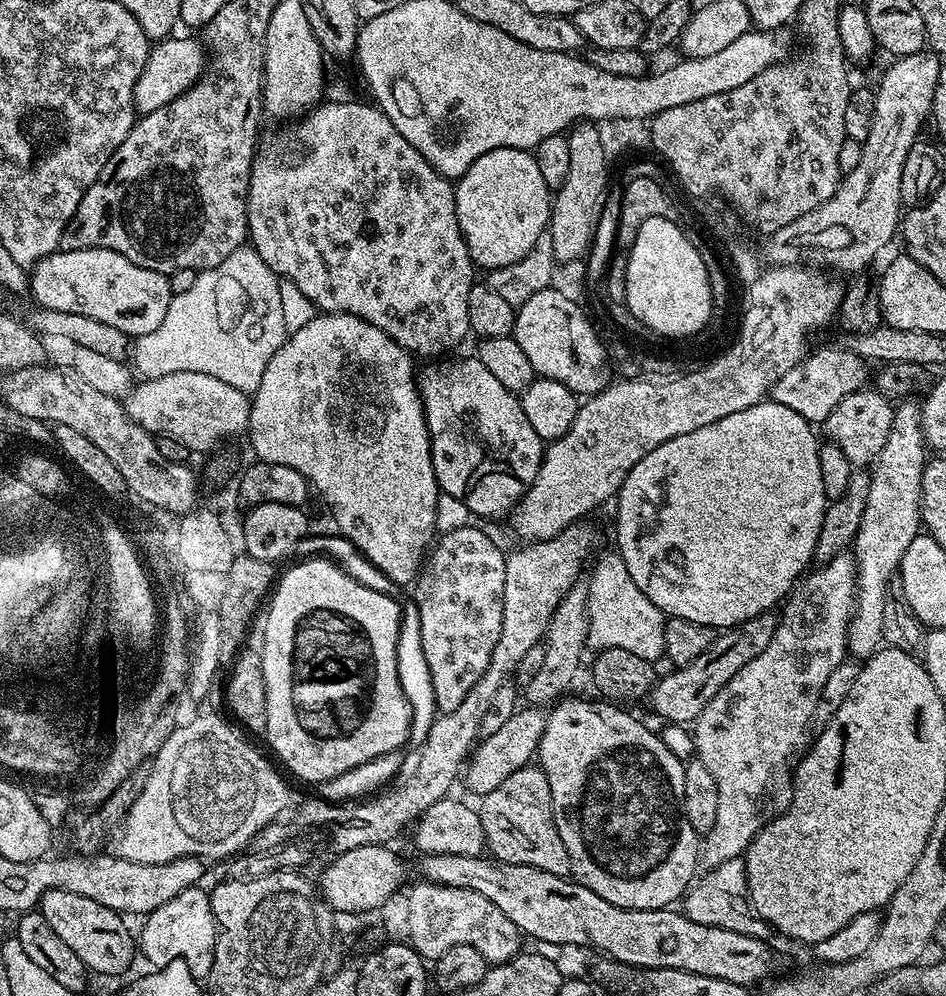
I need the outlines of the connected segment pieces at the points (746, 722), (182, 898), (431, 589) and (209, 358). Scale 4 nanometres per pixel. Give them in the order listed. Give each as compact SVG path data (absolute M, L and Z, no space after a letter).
M845 554L833 560L825 560L816 567L797 580L795 588L783 601L784 613L782 611L779 613L778 630L774 630L774 638L770 638L770 646L766 646L766 650L762 650L762 654L758 654L754 662L746 662L746 666L742 666L742 670L738 670L738 674L734 674L734 678L730 678L730 682L726 682L726 686L722 686L722 690L714 694L714 698L710 698L710 706L706 706L706 710L702 710L702 714L694 722L695 755L704 763L706 770L710 770L711 777L718 784L718 818L714 818L714 826L709 830L702 844L702 860L705 865L715 866L730 858L743 856L770 817L779 816L791 804L794 772L790 765L797 753L805 747L804 735L808 732L808 723L810 725L813 723L816 707L822 694L822 686L826 686L826 678L830 678L834 666L845 663L848 652L848 624L852 621L852 609L856 604L856 561L851 555Z
M193 886L182 890L182 894L174 894L174 898L170 898L170 902L162 902L162 906L158 906L158 910L148 913L146 917L149 944L148 960L152 963L149 965L159 966L174 962L176 959L184 960L186 966L190 966L190 970L196 977L207 977L212 965L212 951L216 945L216 919L212 909L212 897L202 889L203 887Z
M480 528L450 530L431 545L414 581L414 603L422 621L422 654L430 670L437 713L456 709L474 682L486 674L490 654L502 634L505 557Z
M250 246L234 250L234 254L218 262L218 266L196 273L194 286L190 286L186 294L173 296L158 330L135 337L130 348L130 360L135 371L140 371L141 377L150 380L175 372L210 374L210 378L219 378L226 382L226 386L255 394L258 382L262 382L262 374L266 374L266 365L284 345L290 332L290 328L284 325L284 296L280 293L280 284L281 277L276 276Z

